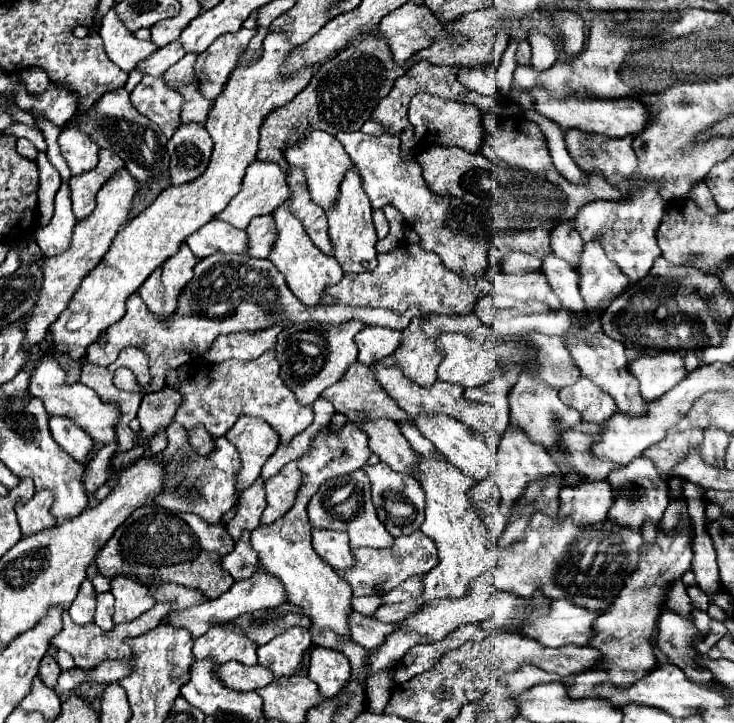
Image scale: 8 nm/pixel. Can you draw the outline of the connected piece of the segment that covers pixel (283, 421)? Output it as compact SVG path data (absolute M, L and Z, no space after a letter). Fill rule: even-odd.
M267 350L251 362L227 360L223 364L205 364L195 370L167 370L165 386L175 388L181 394L181 404L173 420L187 430L201 422L213 436L225 436L231 424L235 424L239 416L247 414L265 420L281 436L281 444L289 444L293 436L313 422L313 410L301 406L295 400L295 394L283 384L275 350Z

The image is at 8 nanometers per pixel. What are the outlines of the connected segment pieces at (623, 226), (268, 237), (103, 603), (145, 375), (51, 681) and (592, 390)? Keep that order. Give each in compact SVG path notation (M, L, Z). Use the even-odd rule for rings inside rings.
M649 186L647 190L633 192L633 196L625 202L593 202L579 210L573 226L581 234L581 238L587 240L599 240L603 244L603 250L607 256L631 278L631 282L637 282L649 274L649 268L653 266L655 258L661 256L657 246L655 228L659 228L659 220L663 218L663 200L657 186Z
M271 214L257 216L255 220L251 220L247 234L249 234L247 254L253 258L267 258L271 254L271 244L275 242L275 224L271 224Z
M103 592L103 594L97 596L95 624L97 624L101 630L109 632L109 630L113 630L113 626L115 626L113 620L111 620L111 616L113 616L113 596L111 596L111 592Z
M125 348L125 350L117 356L117 360L107 368L111 372L115 372L115 370L121 368L121 366L133 370L141 386L147 386L147 384L149 384L151 376L149 376L149 366L147 366L147 354L145 354L143 350L139 350L139 348Z
M51 648L51 652L47 652L47 656L41 660L41 666L39 666L39 674L41 674L43 682L51 688L57 686L57 678L61 674L61 666L55 660L55 652L57 652L57 648Z
M581 378L573 388L559 392L561 400L581 414L583 422L589 424L607 424L607 420L617 412L615 401L605 392L601 392L591 380Z

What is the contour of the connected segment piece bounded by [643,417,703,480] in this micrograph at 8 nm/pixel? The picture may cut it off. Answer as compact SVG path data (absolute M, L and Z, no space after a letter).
M684 417L676 428L667 432L664 440L647 448L643 456L653 460L660 477L667 480L673 477L672 468L691 448L697 450L702 442L703 432L692 427L689 419Z

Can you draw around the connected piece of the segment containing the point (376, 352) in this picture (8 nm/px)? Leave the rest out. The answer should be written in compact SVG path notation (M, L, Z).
M365 326L357 336L355 342L359 346L357 362L371 366L385 356L391 356L395 348L401 344L401 332L385 326Z

